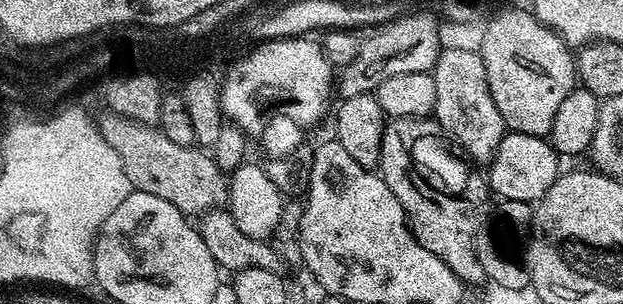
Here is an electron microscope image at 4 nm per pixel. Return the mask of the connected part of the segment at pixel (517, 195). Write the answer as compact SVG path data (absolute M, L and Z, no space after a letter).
M515 132L505 133L502 144L498 144L498 152L492 157L486 170L491 193L506 202L535 204L546 196L546 192L550 192L550 188L560 177L562 167L559 161L561 159L548 138Z

